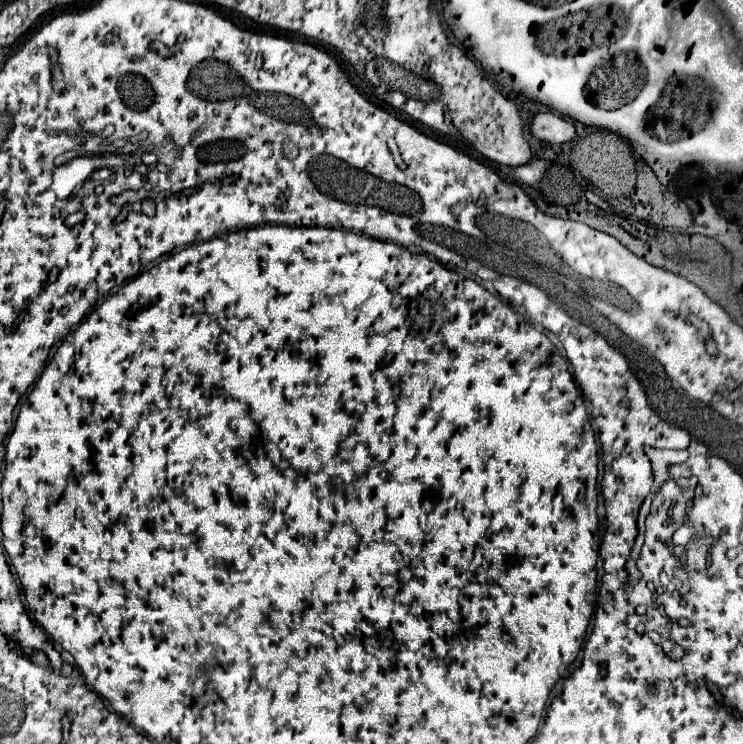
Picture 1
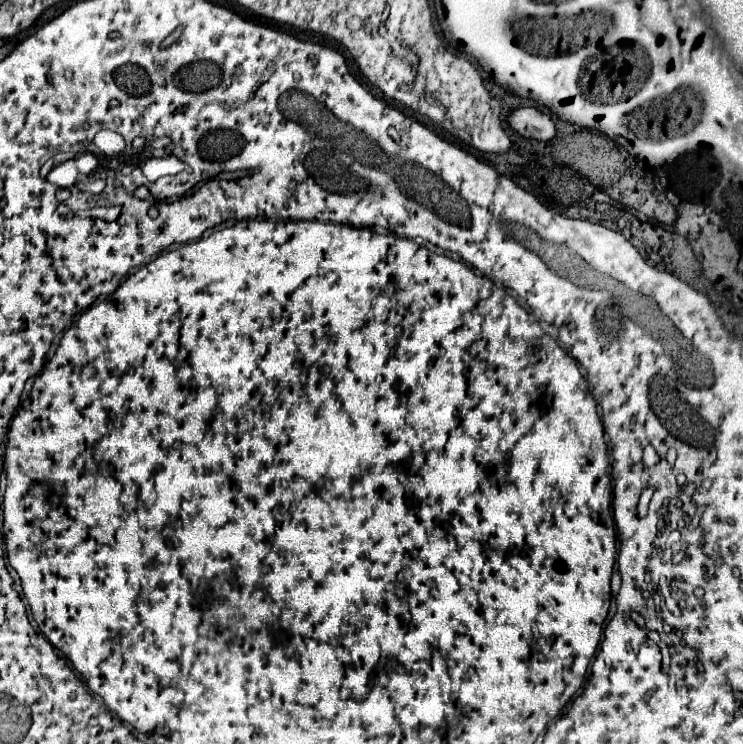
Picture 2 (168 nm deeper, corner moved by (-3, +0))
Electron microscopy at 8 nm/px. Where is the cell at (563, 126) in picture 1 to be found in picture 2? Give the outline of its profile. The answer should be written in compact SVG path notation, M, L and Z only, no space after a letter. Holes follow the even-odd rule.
M516 108L514 112L508 114L508 124L520 136L542 140L542 142L552 140L556 134L556 128L550 116L542 114L536 108Z

